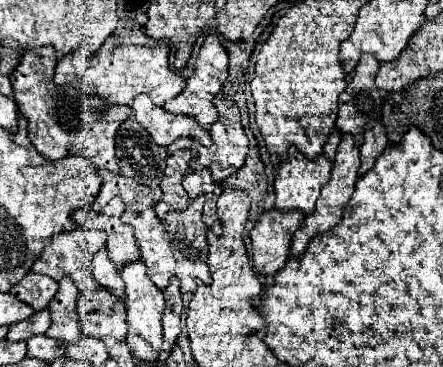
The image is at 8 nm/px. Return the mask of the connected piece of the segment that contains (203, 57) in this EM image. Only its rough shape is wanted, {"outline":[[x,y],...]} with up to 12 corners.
{"outline":[[207,36],[177,98],[163,108],[217,122],[213,98],[227,78],[227,52]]}

